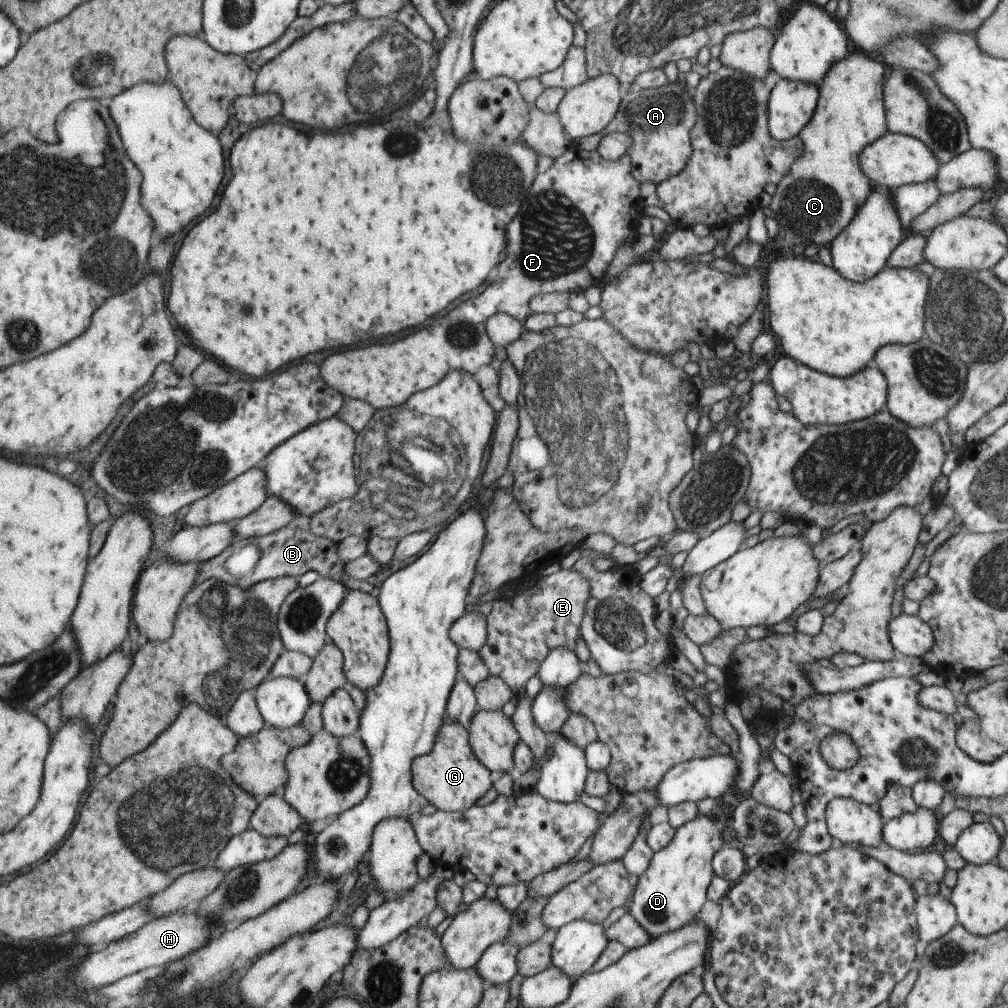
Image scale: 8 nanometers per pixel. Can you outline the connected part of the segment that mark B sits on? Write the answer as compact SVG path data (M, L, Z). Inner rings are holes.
M307 523L290 525L278 532L268 534L268 536L258 536L258 538L244 538L237 540L228 546L220 556L202 562L200 565L200 574L196 578L195 584L198 585L208 579L216 578L228 582L232 585L240 585L242 588L250 589L256 584L270 579L287 577L287 576L304 576L307 572L316 570L321 578L335 578L347 584L348 588L358 590L364 586L366 580L354 580L352 576L346 574L347 563L340 558L339 543L330 538L318 536L314 534L314 530ZM248 545L258 546L262 550L262 558L256 566L256 572L246 576L246 578L238 579L232 575L225 564L233 555L238 554L244 547Z

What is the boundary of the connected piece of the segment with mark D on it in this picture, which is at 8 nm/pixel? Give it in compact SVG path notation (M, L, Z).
M699 814L686 824L675 829L670 844L653 853L648 868L639 876L639 884L630 902L629 913L636 922L652 936L652 939L667 932L674 932L696 920L696 914L704 906L715 878L713 860L722 846L720 830L708 815Z

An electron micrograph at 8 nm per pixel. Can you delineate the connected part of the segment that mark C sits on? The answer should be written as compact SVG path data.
M853 49L851 55L831 68L830 73L820 84L819 92L818 110L800 134L805 151L799 159L796 159L791 174L777 184L776 192L772 195L769 208L774 212L773 218L780 225L776 242L772 244L775 247L790 248L798 244L806 247L814 244L818 244L819 248L828 247L850 226L851 220L874 190L874 183L863 171L859 159L869 144L886 135L884 66L867 53Z

